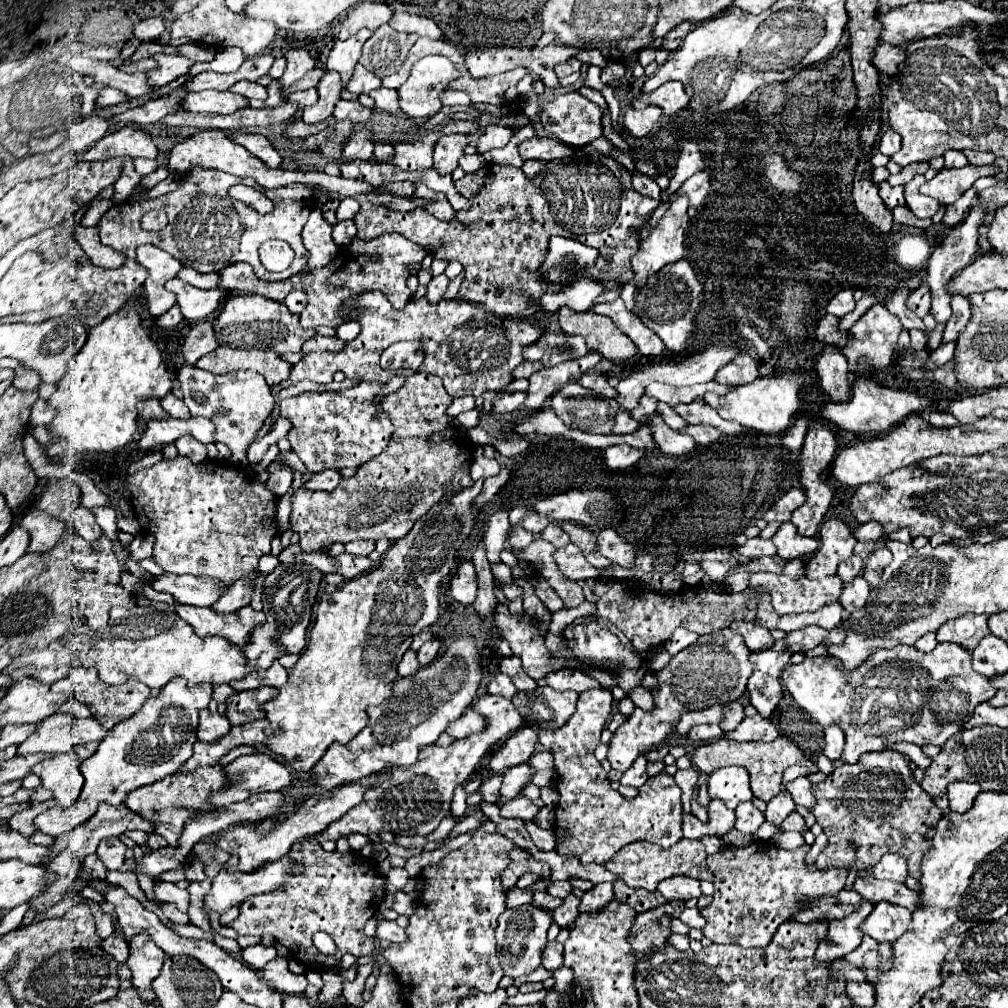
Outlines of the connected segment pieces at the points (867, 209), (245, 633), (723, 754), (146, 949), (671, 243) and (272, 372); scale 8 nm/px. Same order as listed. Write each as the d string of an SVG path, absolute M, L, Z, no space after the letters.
M863 156L857 164L857 174L855 174L855 184L853 184L855 208L875 228L879 228L881 232L891 232L893 216L891 216L891 210L887 210L887 206L883 204L883 200L879 196L879 188L875 184L871 184L871 178L861 180L861 172L865 168L869 168L867 160L869 160L869 156Z
M177 604L177 614L193 626L197 636L207 638L215 634L219 638L227 638L227 642L239 648L245 648L253 630L265 622L265 614L253 610L251 606L245 606L233 614L215 614L211 608Z
M779 736L773 742L735 742L735 740L719 738L719 740L711 742L711 744L695 746L695 752L691 754L691 762L703 774L711 774L713 770L723 768L723 766L731 766L731 764L743 766L751 776L753 794L757 798L765 800L765 802L769 802L773 796L779 794L781 778L783 778L785 768L789 768L793 764L799 764L799 766L805 766L809 772L819 772L817 764L811 762L809 758L805 758L805 754L791 740L787 740L785 736Z
M137 934L137 938L129 942L129 948L131 948L131 954L129 954L127 966L133 972L131 982L145 1002L153 1002L155 994L151 990L151 980L157 978L165 960L165 952L159 950L155 942L151 942L149 934Z
M677 198L671 202L669 210L665 212L665 216L659 220L655 232L643 240L639 244L639 250L637 254L631 258L631 266L633 266L633 280L625 282L621 286L621 292L619 292L619 298L625 302L625 306L629 310L635 308L635 290L639 290L639 286L643 286L643 282L647 282L647 278L651 278L651 274L657 274L663 266L671 264L671 262L677 262L679 258L683 258L683 250L685 250L685 230L687 230L687 224L689 224L689 216L687 216L687 198Z
M219 348L215 350L215 356L219 360L219 368L223 370L255 370L259 372L269 386L277 386L289 378L291 364L285 362L279 354L273 350L233 350L233 348Z

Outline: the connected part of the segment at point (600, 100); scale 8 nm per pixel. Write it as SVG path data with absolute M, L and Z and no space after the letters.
M582 86L579 89L579 93L587 97L592 102L595 102L601 108L602 114L605 114L605 112L608 111L608 106L606 104L606 101L601 92L599 92L598 90Z

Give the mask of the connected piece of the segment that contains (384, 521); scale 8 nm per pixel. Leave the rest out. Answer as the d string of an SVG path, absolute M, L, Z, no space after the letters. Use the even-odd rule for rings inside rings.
M415 372L405 380L405 384L393 392L387 394L381 400L381 410L391 418L391 424L395 426L395 432L391 436L391 442L383 450L383 454L371 458L371 462L365 462L359 466L357 474L341 480L341 484L333 492L311 492L307 488L299 488L291 498L291 530L299 532L299 544L305 552L323 550L333 544L347 544L351 540L399 540L403 538L415 524L417 518L429 512L433 504L437 504L443 496L451 496L451 492L459 492L465 486L471 486L473 480L469 476L471 466L471 448L461 440L453 438L441 444L429 444L429 436L433 432L447 430L451 418L447 416L447 408L453 402L453 398L445 392L441 378L425 372ZM449 484L449 492L443 490L443 486Z

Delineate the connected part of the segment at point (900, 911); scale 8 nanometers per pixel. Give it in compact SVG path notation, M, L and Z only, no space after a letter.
M877 902L875 910L861 924L861 932L869 934L877 942L895 942L908 931L909 924L911 912L907 908L889 902Z

